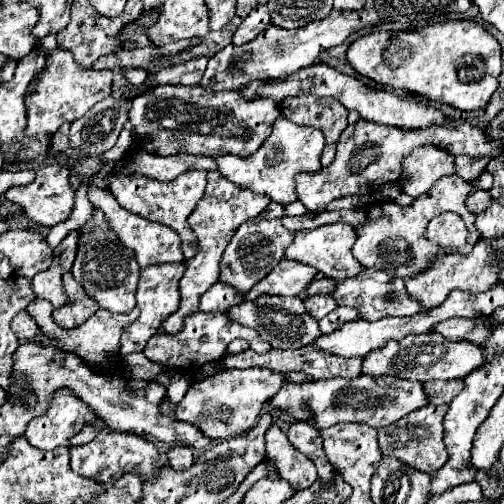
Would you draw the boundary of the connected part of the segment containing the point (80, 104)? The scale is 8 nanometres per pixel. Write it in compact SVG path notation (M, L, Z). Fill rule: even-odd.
M56 48L48 60L42 72L36 74L38 78L38 88L34 94L26 96L26 118L28 126L22 136L24 150L20 152L22 160L34 160L48 152L48 140L52 134L64 124L64 122L74 122L82 118L96 102L104 100L106 96L112 94L112 72L110 70L82 70L74 64L70 52L64 52L62 48Z

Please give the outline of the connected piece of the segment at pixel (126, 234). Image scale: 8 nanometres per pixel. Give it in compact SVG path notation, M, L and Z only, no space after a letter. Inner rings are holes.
M98 186L88 188L88 200L94 208L104 212L110 230L120 238L120 242L126 244L126 248L134 250L140 268L146 268L146 266L152 266L152 264L166 264L166 262L170 262L170 264L172 262L184 262L184 256L182 256L182 250L180 250L180 238L168 226L158 224L158 222L148 222L146 218L124 210L110 192L106 192Z

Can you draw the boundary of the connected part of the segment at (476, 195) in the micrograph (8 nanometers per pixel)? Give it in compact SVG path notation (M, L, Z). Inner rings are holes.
M475 189L466 199L467 208L475 215L483 212L491 204L492 197L489 191Z

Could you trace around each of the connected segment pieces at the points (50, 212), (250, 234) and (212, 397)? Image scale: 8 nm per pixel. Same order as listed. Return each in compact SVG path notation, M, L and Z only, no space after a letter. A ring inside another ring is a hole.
M48 160L36 168L36 178L28 186L16 186L6 192L6 198L20 204L28 220L42 226L56 226L62 220L68 220L74 210L74 188L70 184L70 170L56 160Z
M270 204L266 206L260 216L256 216L250 222L244 222L232 236L230 244L226 246L222 260L220 260L220 280L238 288L238 292L250 290L258 280L262 280L284 256L286 246L294 238L294 232L288 232L282 226L284 206L282 204Z
M266 368L224 370L192 384L182 402L176 406L176 416L178 420L198 426L210 438L234 438L248 432L256 424L264 404L280 390L284 380L286 378L280 372L270 372Z

